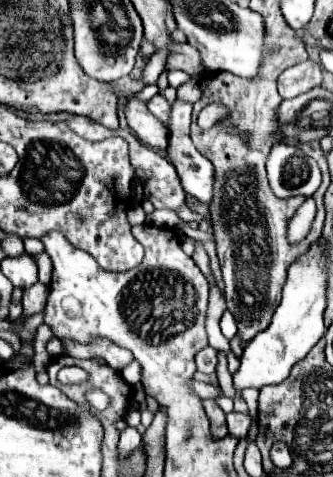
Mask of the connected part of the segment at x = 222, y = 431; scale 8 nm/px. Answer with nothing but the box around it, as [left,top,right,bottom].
[204,399,228,437]

